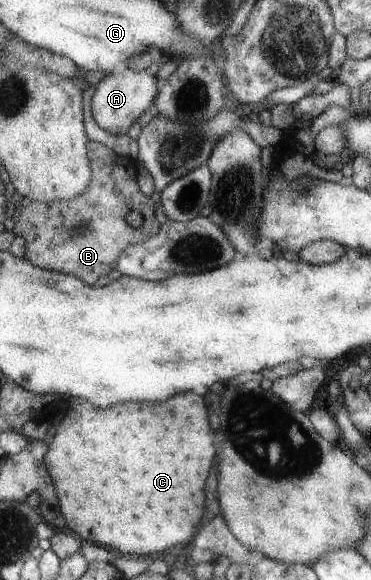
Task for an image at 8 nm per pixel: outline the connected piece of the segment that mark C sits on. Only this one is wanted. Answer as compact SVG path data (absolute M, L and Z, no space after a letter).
M187 391L183 395L175 395L163 403L121 403L109 409L97 409L91 403L77 403L69 415L65 417L65 421L59 425L55 439L51 441L49 453L45 457L49 475L55 483L57 495L59 495L59 509L63 511L65 519L69 521L69 527L83 539L83 541L93 541L111 549L117 549L121 553L129 553L129 555L155 555L161 553L165 549L171 549L173 545L179 543L189 543L195 533L197 527L203 519L205 513L205 483L207 477L213 469L213 459L217 453L217 445L215 445L215 433L209 427L209 419L207 419L207 405L205 399L193 391Z

